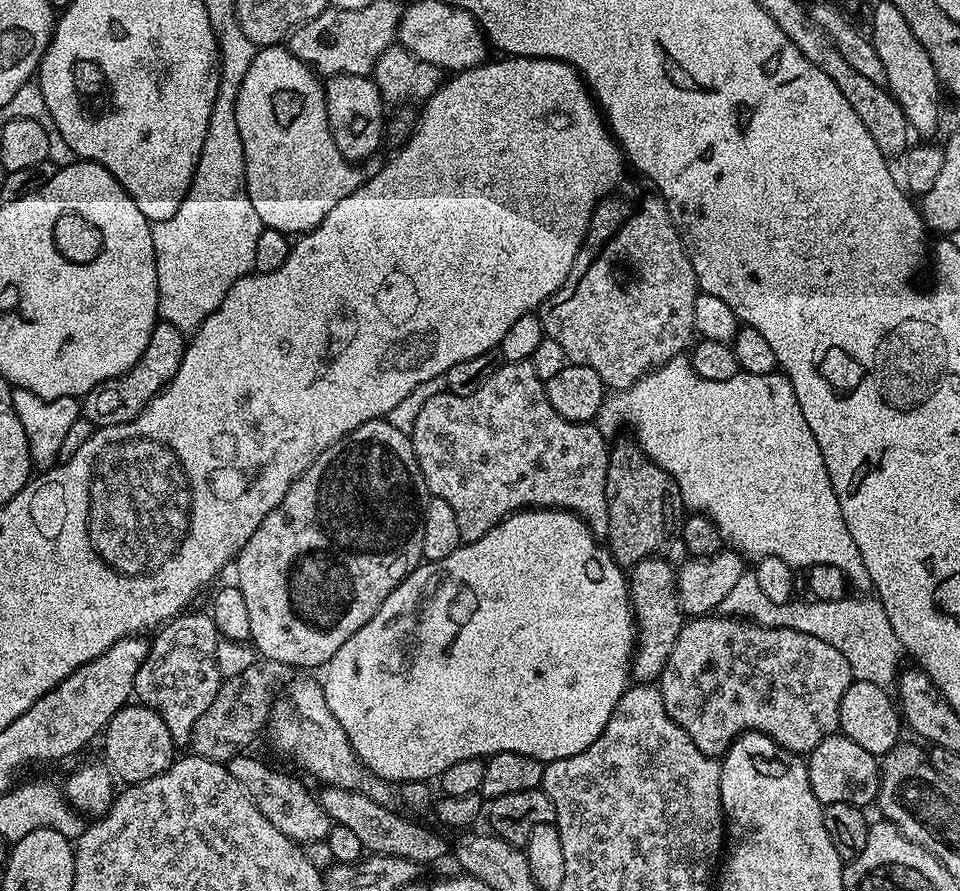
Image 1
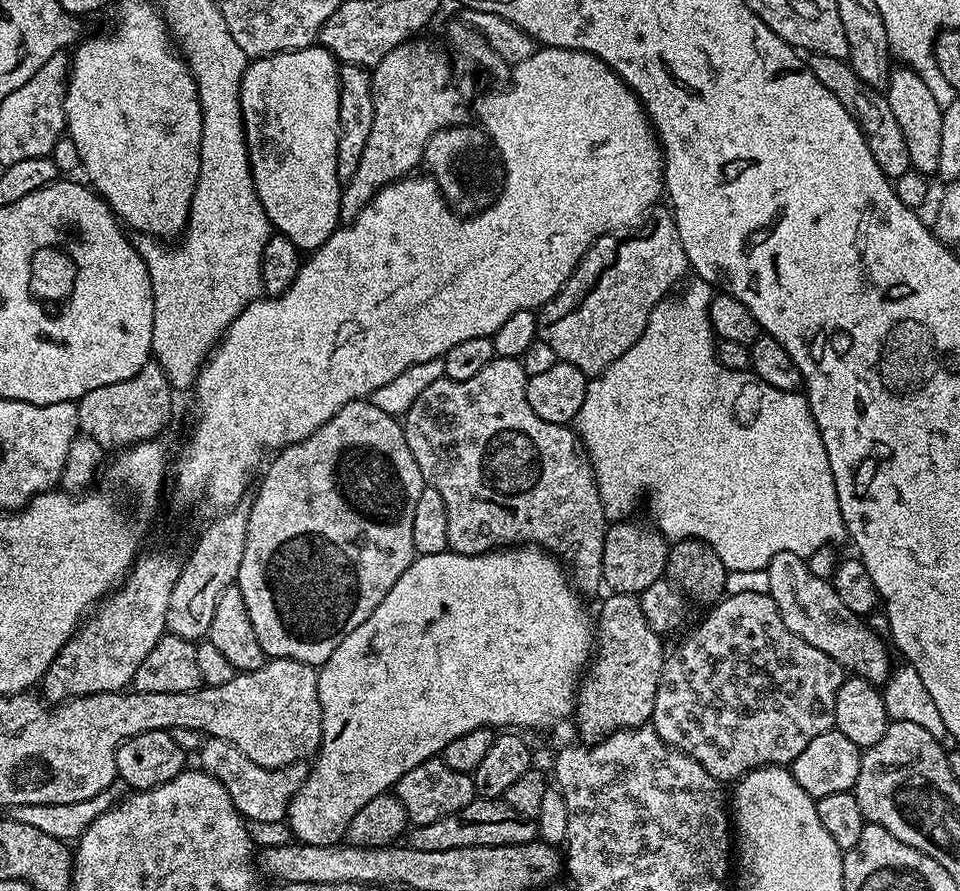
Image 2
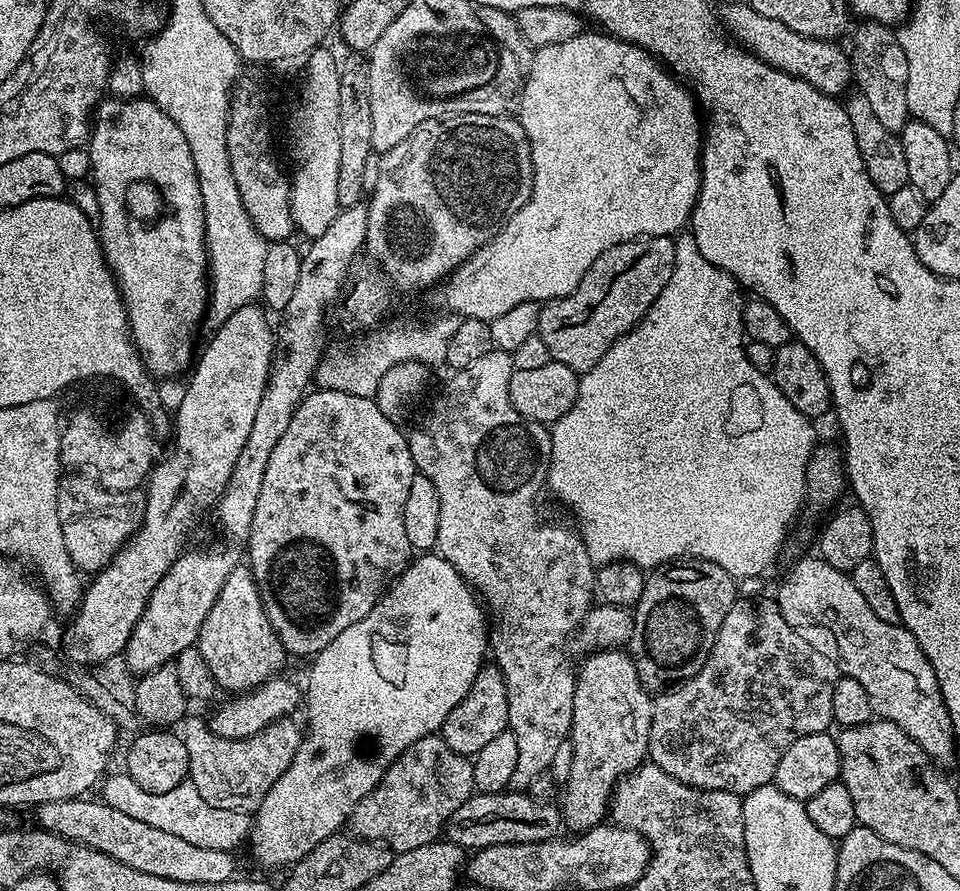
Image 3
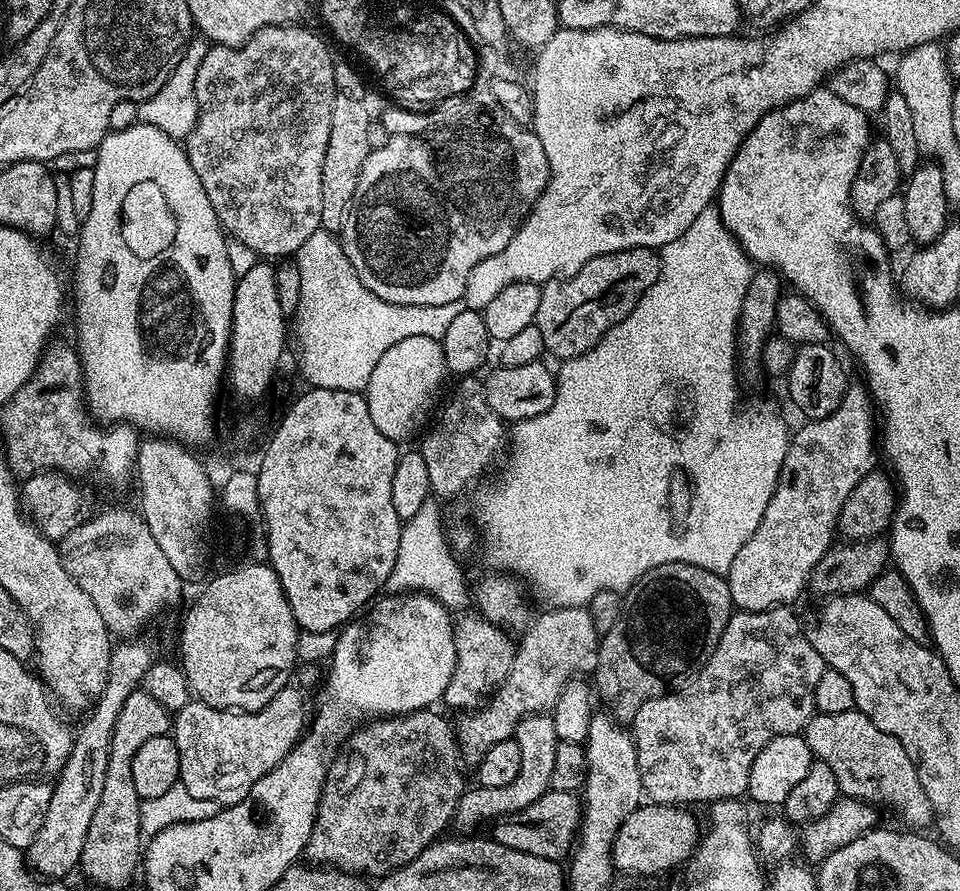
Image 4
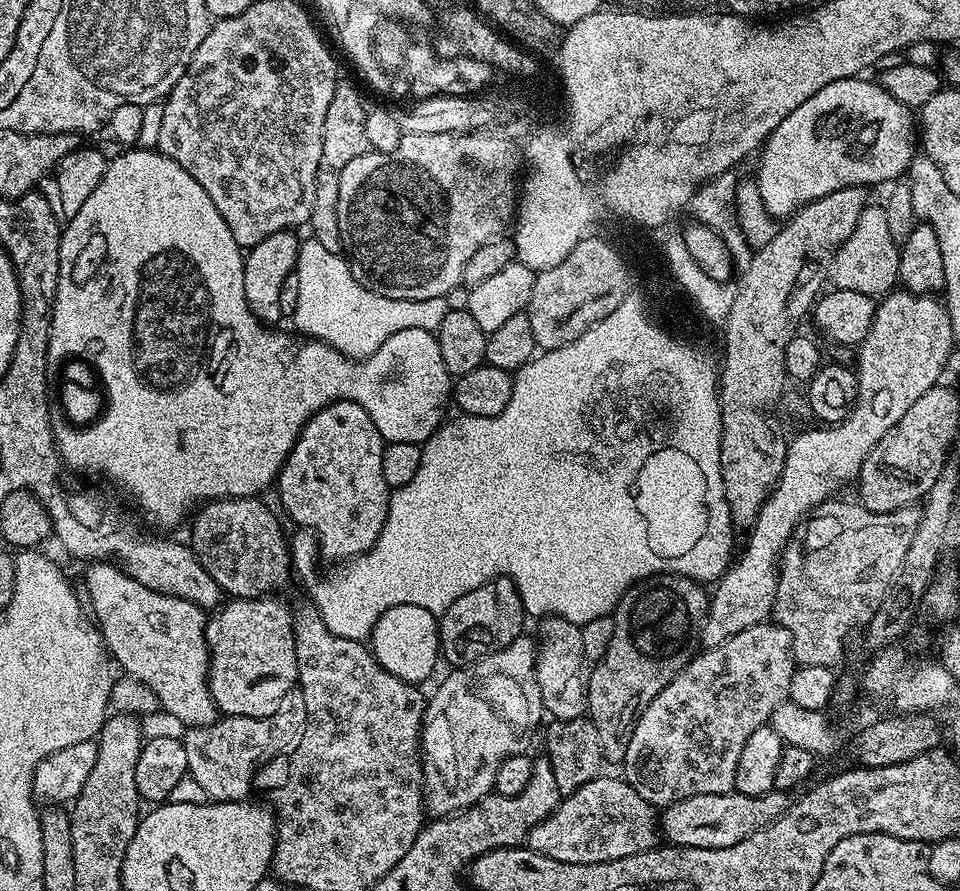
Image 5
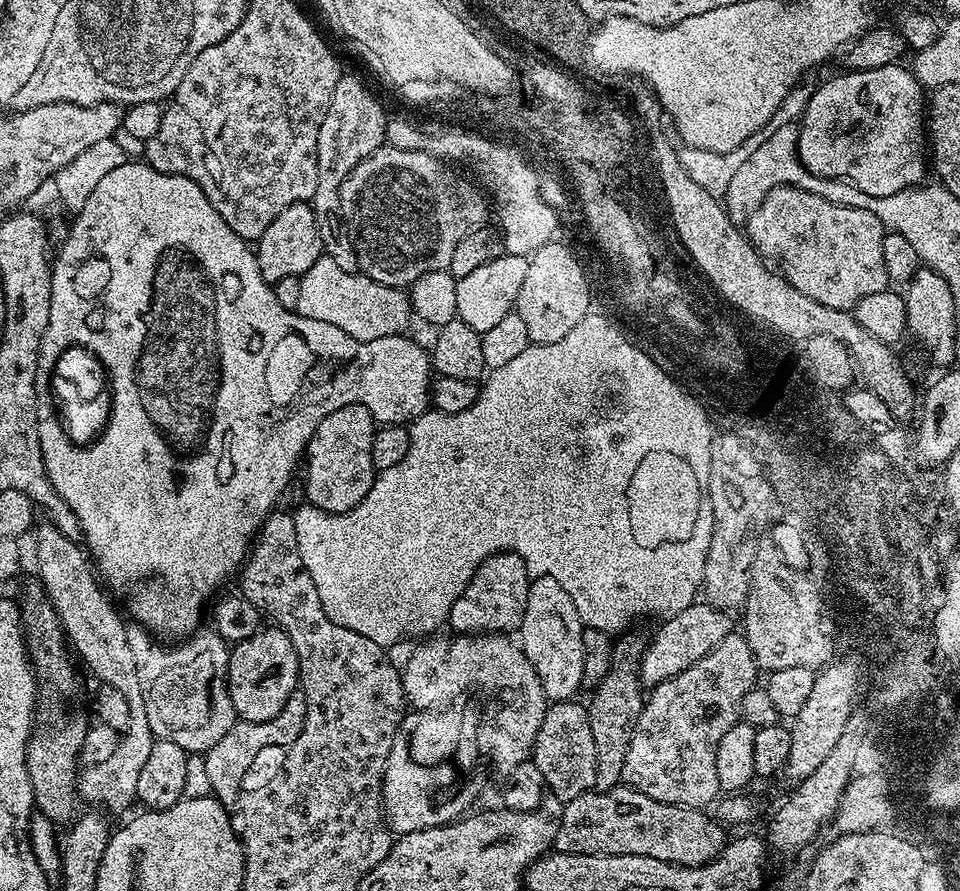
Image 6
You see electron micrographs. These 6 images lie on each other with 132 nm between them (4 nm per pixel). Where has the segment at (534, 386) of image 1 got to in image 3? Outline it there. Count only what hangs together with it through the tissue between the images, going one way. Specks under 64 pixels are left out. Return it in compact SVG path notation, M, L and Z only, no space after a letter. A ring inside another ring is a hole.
M493 350L482 354L482 358L470 362L470 366L453 371L452 377L444 384L440 397L432 404L432 409L420 420L420 425L413 432L407 433L410 454L416 463L416 471L421 476L430 478L434 482L434 490L438 490L438 542L435 551L468 583L469 588L477 593L490 617L490 652L496 655L495 667L500 669L506 682L508 695L508 731L514 734L518 742L518 763L514 769L514 778L510 778L508 788L513 792L523 792L538 778L538 774L549 771L554 762L554 753L564 740L569 739L572 731L572 715L574 714L574 690L576 689L577 665L572 665L564 643L568 635L575 633L584 623L586 614L594 606L594 593L596 590L597 565L592 563L590 554L586 550L584 540L575 527L567 528L564 524L555 524L547 520L540 513L540 491L545 491L548 483L548 467L552 457L552 434L545 425L533 420L523 420L512 408L510 402L510 378L513 374L512 353Z

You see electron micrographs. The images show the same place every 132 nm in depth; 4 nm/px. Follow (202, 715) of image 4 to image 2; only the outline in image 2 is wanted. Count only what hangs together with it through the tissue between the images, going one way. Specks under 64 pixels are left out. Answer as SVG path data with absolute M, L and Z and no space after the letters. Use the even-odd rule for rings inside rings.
M211 738L201 743L198 759L203 771L218 778L218 782L226 786L226 794L230 794L234 806L245 821L258 823L280 822L287 817L290 802L294 794L298 794L302 782L306 782L309 770L309 765L304 762L287 764L284 768L258 766L258 762L242 754L242 750Z

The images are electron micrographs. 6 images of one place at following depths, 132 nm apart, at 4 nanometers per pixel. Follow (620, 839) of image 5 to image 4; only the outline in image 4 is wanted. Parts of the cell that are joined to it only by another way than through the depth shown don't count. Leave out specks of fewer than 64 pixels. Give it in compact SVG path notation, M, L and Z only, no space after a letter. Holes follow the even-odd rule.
M551 790L538 802L530 802L526 810L511 812L495 821L491 839L502 846L510 846L510 850L522 850L522 854L534 854L538 858L550 858L563 861L571 853L576 837L580 831L580 813L582 800L574 792L553 792Z

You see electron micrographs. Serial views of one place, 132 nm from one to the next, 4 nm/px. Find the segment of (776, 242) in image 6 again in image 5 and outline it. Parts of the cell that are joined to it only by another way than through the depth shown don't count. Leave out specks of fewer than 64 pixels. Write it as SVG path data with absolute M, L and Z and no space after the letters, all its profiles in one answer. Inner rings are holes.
M865 206L858 214L851 234L836 248L836 251L840 254L840 260L836 260L837 289L858 291L863 296L880 298L897 287L901 253L890 232L883 207Z

